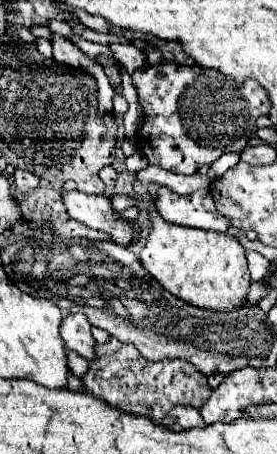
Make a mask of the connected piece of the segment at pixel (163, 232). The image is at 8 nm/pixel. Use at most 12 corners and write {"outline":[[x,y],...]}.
{"outline":[[151,215],[141,263],[199,309],[243,307],[251,285],[245,247],[225,233]]}

